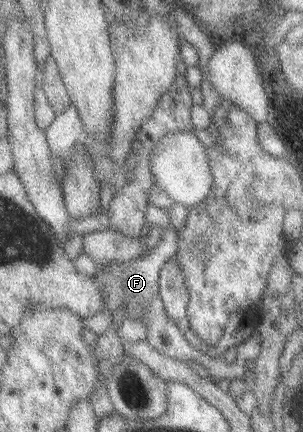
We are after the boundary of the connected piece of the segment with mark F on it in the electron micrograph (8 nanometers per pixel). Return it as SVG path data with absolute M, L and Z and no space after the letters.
M175 228L162 230L161 240L153 247L151 253L143 254L127 263L100 266L98 267L99 272L91 277L91 280L102 291L106 308L111 314L113 311L120 309L120 304L124 304L124 318L129 317L143 321L146 330L144 340L158 354L169 359L175 359L175 361L194 361L197 365L203 366L208 371L209 376L217 377L224 372L223 365L219 362L218 357L213 356L211 352L196 351L187 343L178 326L175 326L173 321L168 319L157 294L158 273L176 251L177 230Z

